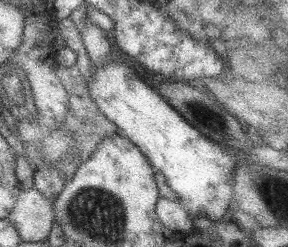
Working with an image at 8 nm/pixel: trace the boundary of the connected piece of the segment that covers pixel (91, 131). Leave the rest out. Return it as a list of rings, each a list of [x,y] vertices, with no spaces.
[[[54,63],[54,72],[56,72],[56,76],[58,76],[62,86],[67,92],[69,110],[67,114],[64,115],[64,119],[58,123],[58,127],[50,129],[48,135],[42,137],[42,147],[43,153],[48,159],[48,163],[53,165],[59,163],[62,154],[66,154],[68,150],[72,150],[72,154],[78,158],[78,161],[72,161],[72,157],[70,157],[70,161],[62,167],[62,172],[64,172],[64,176],[66,176],[66,182],[70,182],[74,170],[96,150],[96,145],[98,145],[104,137],[119,134],[119,131],[118,127],[110,122],[110,120],[104,116],[103,112],[100,112],[100,110],[96,108],[96,105],[90,98],[90,94],[88,94],[86,81],[75,66],[62,67]]]

